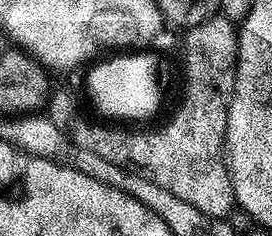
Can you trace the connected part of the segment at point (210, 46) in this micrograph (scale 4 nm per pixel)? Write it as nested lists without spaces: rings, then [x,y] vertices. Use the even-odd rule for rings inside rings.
[[[213,16],[202,24],[187,27],[184,38],[184,99],[172,114],[172,122],[157,130],[123,130],[120,124],[87,122],[76,115],[72,98],[60,90],[46,102],[46,117],[78,148],[95,152],[102,160],[118,164],[131,174],[142,176],[158,188],[186,200],[211,218],[224,218],[234,210],[232,181],[228,175],[224,137],[228,109],[236,83],[236,57],[240,47],[237,27],[226,17]]]

